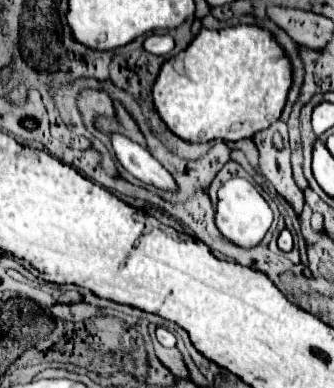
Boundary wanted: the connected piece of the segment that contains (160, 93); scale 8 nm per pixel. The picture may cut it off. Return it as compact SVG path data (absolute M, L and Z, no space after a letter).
M238 25L220 31L202 29L184 51L164 61L152 97L160 119L182 141L240 141L280 117L290 83L290 61L274 37L256 25Z

